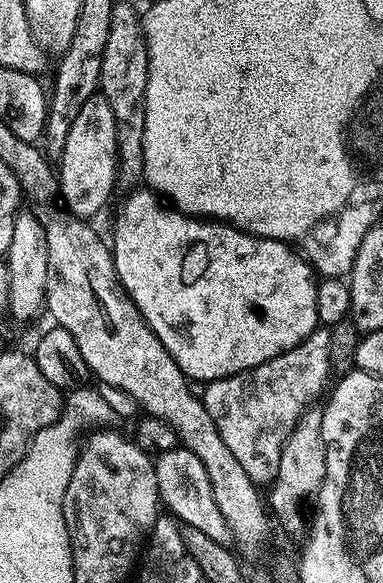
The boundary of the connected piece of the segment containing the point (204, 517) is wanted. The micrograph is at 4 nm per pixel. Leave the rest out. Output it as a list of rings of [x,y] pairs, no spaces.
[[[177,445],[170,451],[161,451],[155,456],[156,476],[158,477],[158,493],[160,494],[163,506],[168,507],[173,516],[185,528],[193,527],[201,533],[206,533],[211,540],[222,544],[233,542],[232,529],[226,523],[226,517],[218,511],[218,505],[214,505],[214,489],[210,489],[210,477],[194,457],[183,445]]]

